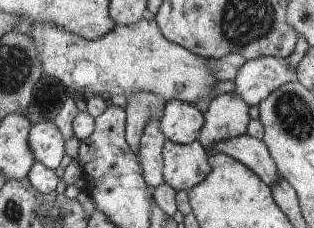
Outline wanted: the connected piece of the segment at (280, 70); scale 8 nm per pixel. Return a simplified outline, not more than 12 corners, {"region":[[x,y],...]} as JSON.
{"region":[[285,59],[247,61],[235,94],[258,105],[276,88],[297,81]]}

